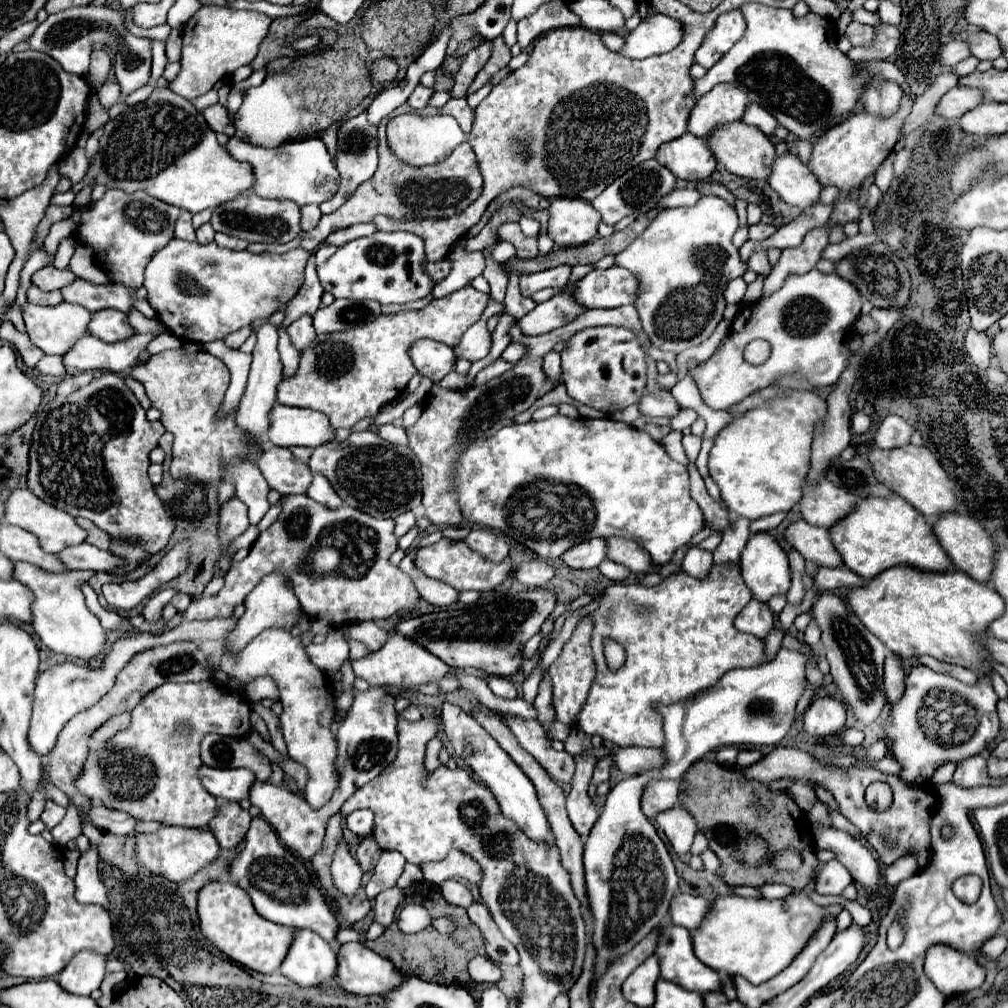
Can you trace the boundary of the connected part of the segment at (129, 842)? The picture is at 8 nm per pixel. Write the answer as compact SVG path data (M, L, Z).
M84 826L82 834L88 836L88 840L92 844L98 846L102 862L116 866L118 870L122 870L128 876L136 876L138 866L134 862L134 838L114 836L104 830L100 832L98 828L92 828L92 826Z

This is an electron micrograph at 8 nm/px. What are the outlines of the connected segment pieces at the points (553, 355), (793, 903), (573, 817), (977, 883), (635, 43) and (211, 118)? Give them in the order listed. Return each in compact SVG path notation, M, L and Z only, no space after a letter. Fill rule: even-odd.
M548 352L544 356L544 374L551 380L561 378L561 357L558 352Z
M806 894L786 896L782 900L744 898L744 896L716 896L712 902L712 914L692 930L694 954L700 962L712 970L728 976L740 974L750 984L762 984L782 972L792 958L802 950L812 932L820 926L824 916L836 916L844 907L816 906Z
M586 754L576 756L574 778L570 782L570 792L566 796L568 818L580 836L588 836L598 818L598 810L592 804L592 800L588 798L588 787L594 766L596 766L596 762L590 756L586 756Z
M962 876L958 878L958 898L962 902L976 902L976 898L980 896L980 888L982 888L982 880L978 876Z
M664 14L644 18L634 30L624 34L624 46L618 50L624 58L648 58L670 52L682 40L682 24Z
M212 104L208 106L206 110L202 110L202 116L204 120L208 122L208 126L214 130L214 132L224 132L224 134L234 134L234 126L230 128L230 118L228 118L228 112L222 104Z

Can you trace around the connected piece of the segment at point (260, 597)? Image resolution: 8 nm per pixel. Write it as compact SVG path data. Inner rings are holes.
M268 574L264 576L258 586L248 594L248 598L244 600L246 612L240 618L238 626L234 628L234 632L224 640L224 646L228 652L238 652L242 650L254 636L258 636L262 630L278 626L278 628L292 628L296 624L296 612L298 612L298 598L292 594L292 584L288 582L288 578L284 578L284 574Z

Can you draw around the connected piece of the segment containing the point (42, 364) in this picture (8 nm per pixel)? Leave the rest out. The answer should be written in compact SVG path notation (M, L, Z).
M44 356L44 358L38 362L38 370L40 370L42 374L56 376L56 378L66 376L66 368L64 368L60 356Z

